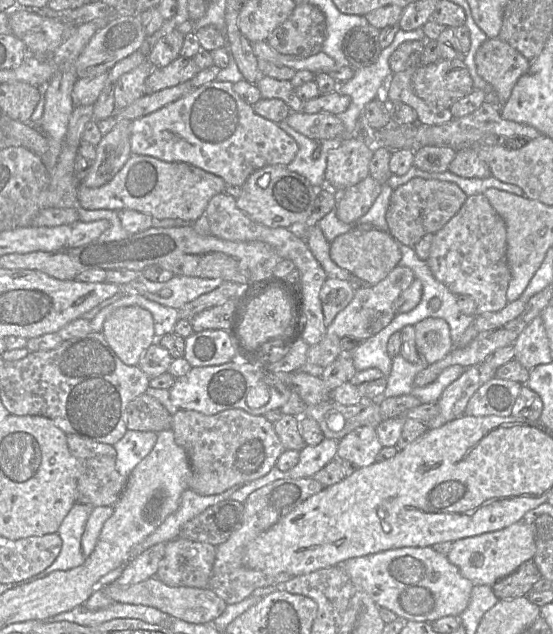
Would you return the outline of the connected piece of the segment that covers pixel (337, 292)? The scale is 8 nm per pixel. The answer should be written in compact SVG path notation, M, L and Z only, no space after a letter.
M327 277L319 292L326 327L351 302L355 289L356 285L348 281Z

